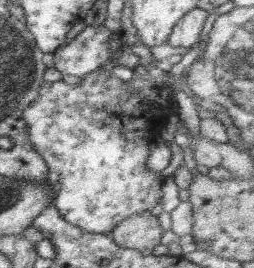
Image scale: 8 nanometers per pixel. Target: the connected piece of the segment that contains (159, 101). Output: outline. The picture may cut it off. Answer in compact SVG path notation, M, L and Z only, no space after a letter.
M103 67L82 76L76 85L44 81L38 98L24 111L27 136L46 162L51 176L55 176L59 183L54 200L56 209L64 220L86 232L107 234L128 216L151 212L162 202L165 178L158 171L148 169L146 162L152 140L161 137L161 129L166 128L172 116L178 115L178 111L174 111L177 108L176 78L168 72L162 83L156 83L146 69L141 74L142 80L136 72L130 83L124 83L110 71L110 67Z

